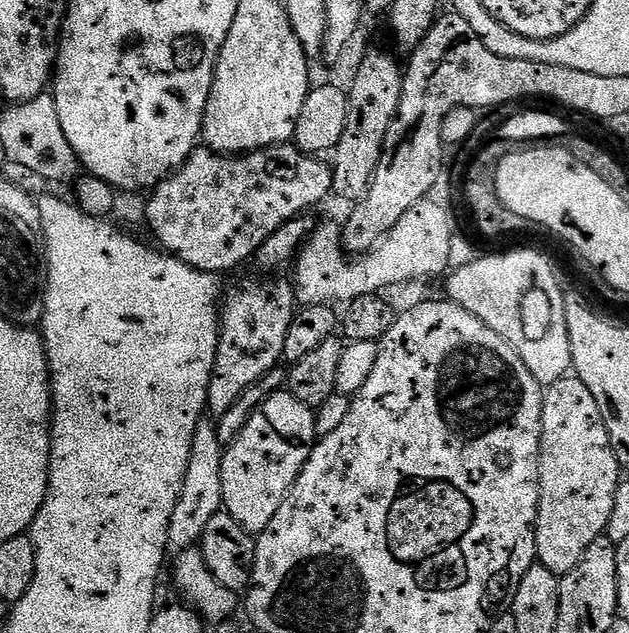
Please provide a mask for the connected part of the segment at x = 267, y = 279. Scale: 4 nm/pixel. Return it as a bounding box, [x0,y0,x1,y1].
[207,216,312,417]

